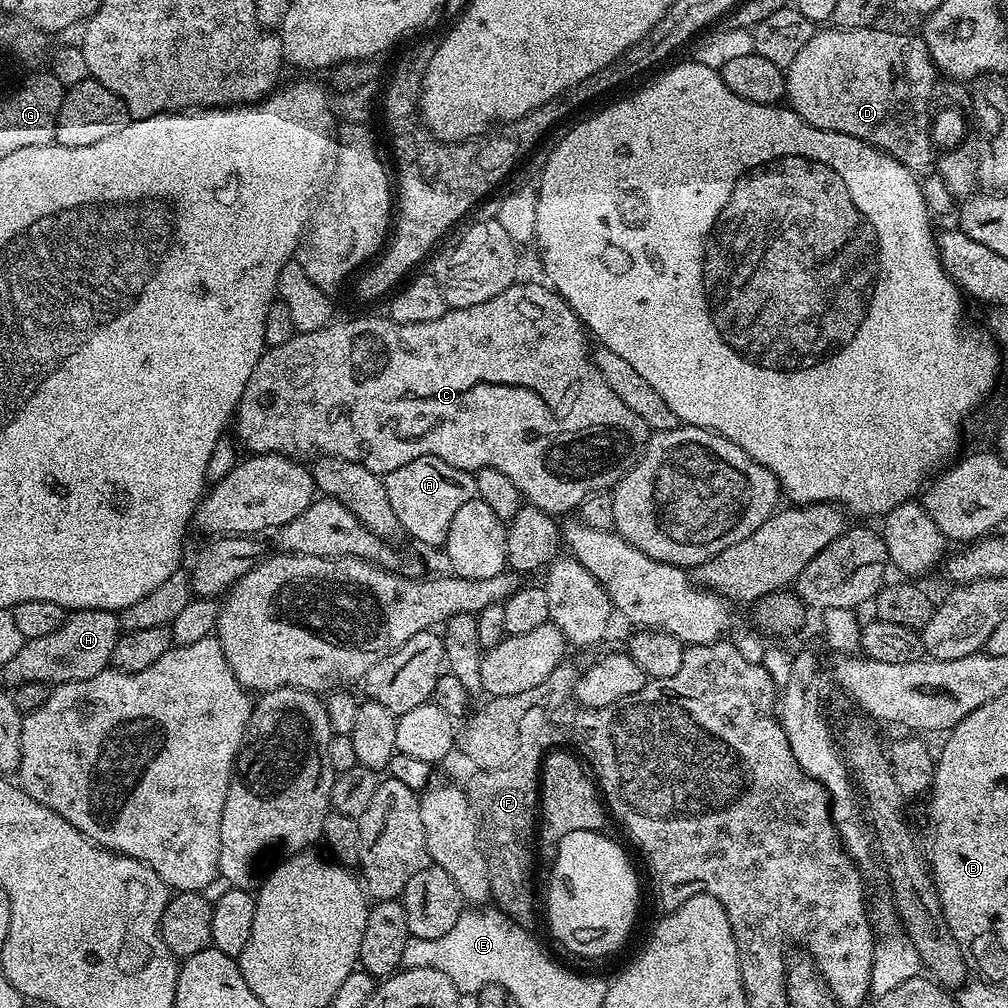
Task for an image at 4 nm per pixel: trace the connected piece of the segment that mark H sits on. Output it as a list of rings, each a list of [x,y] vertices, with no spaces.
[[[72,610],[64,617],[64,624],[54,630],[54,634],[46,634],[46,638],[34,638],[25,640],[22,650],[10,658],[10,662],[2,670],[5,685],[15,686],[26,682],[46,682],[50,686],[65,684],[66,682],[78,682],[86,678],[94,678],[94,674],[105,671],[111,665],[114,646],[122,635],[120,618],[117,613],[110,610]]]

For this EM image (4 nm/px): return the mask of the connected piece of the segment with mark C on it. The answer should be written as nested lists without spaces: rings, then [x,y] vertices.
[[[515,283],[502,290],[502,294],[486,302],[478,302],[478,306],[445,310],[442,318],[434,318],[434,322],[399,324],[388,319],[387,315],[380,314],[336,323],[329,323],[327,328],[319,328],[313,332],[301,332],[292,336],[290,342],[282,342],[282,346],[268,348],[258,366],[254,366],[254,374],[250,374],[246,390],[242,390],[240,405],[236,407],[234,417],[235,439],[242,448],[244,443],[245,453],[282,452],[286,456],[295,457],[296,447],[304,452],[313,448],[316,454],[360,463],[366,470],[377,474],[398,470],[398,466],[406,466],[406,462],[414,462],[414,458],[437,456],[442,458],[442,462],[450,462],[450,466],[473,474],[483,468],[499,470],[506,474],[506,478],[510,478],[510,482],[514,482],[514,486],[518,486],[527,503],[559,517],[560,512],[568,512],[571,508],[572,511],[579,509],[587,496],[615,488],[617,482],[635,466],[636,459],[644,453],[648,444],[650,429],[646,422],[642,422],[642,418],[638,418],[638,414],[634,414],[634,410],[630,410],[630,406],[626,406],[626,402],[622,402],[622,398],[618,398],[614,390],[610,390],[595,359],[590,355],[590,348],[588,352],[589,337],[584,325],[571,306],[549,285]]]

